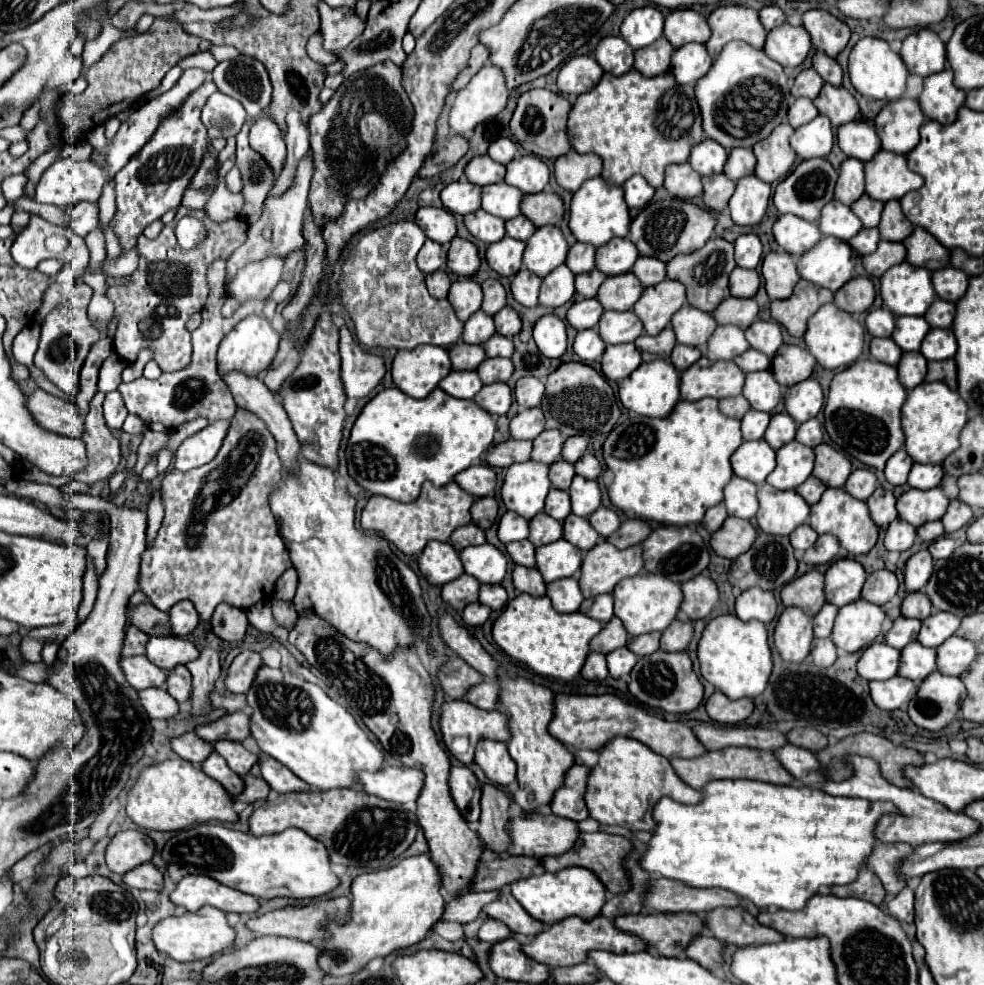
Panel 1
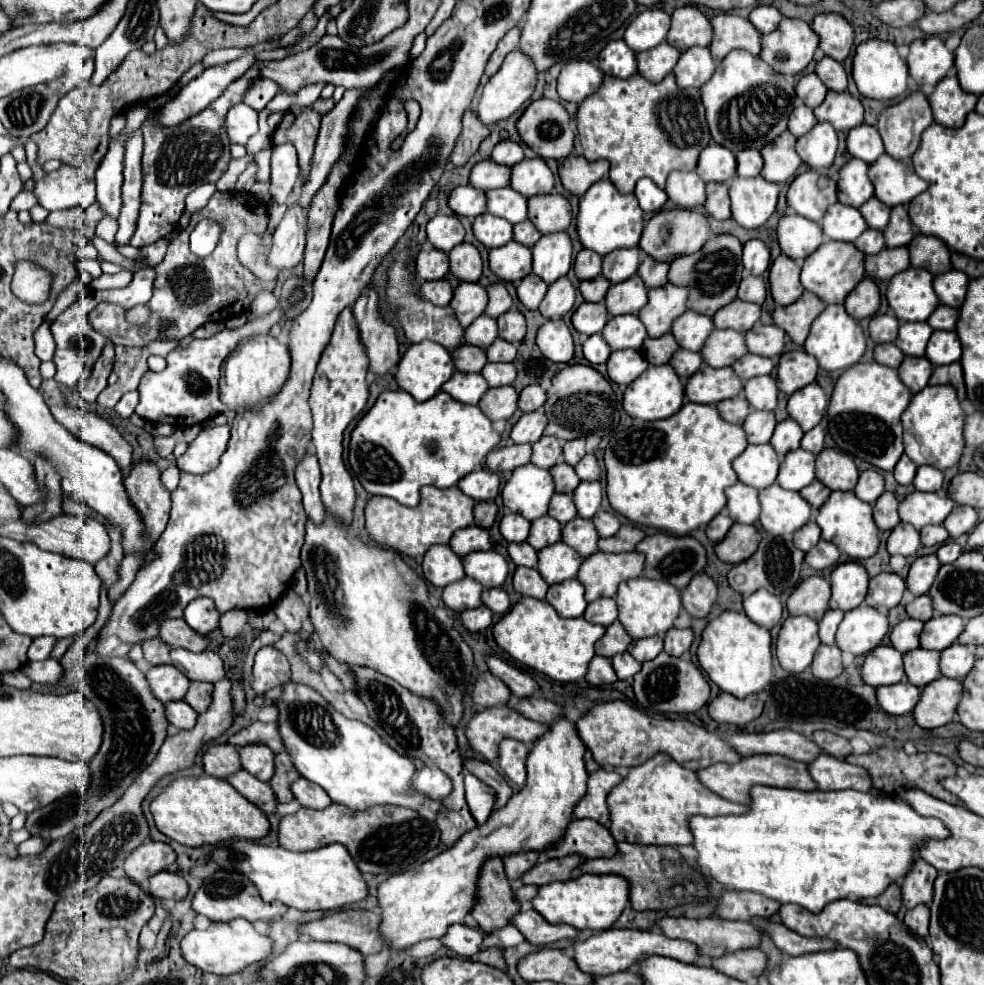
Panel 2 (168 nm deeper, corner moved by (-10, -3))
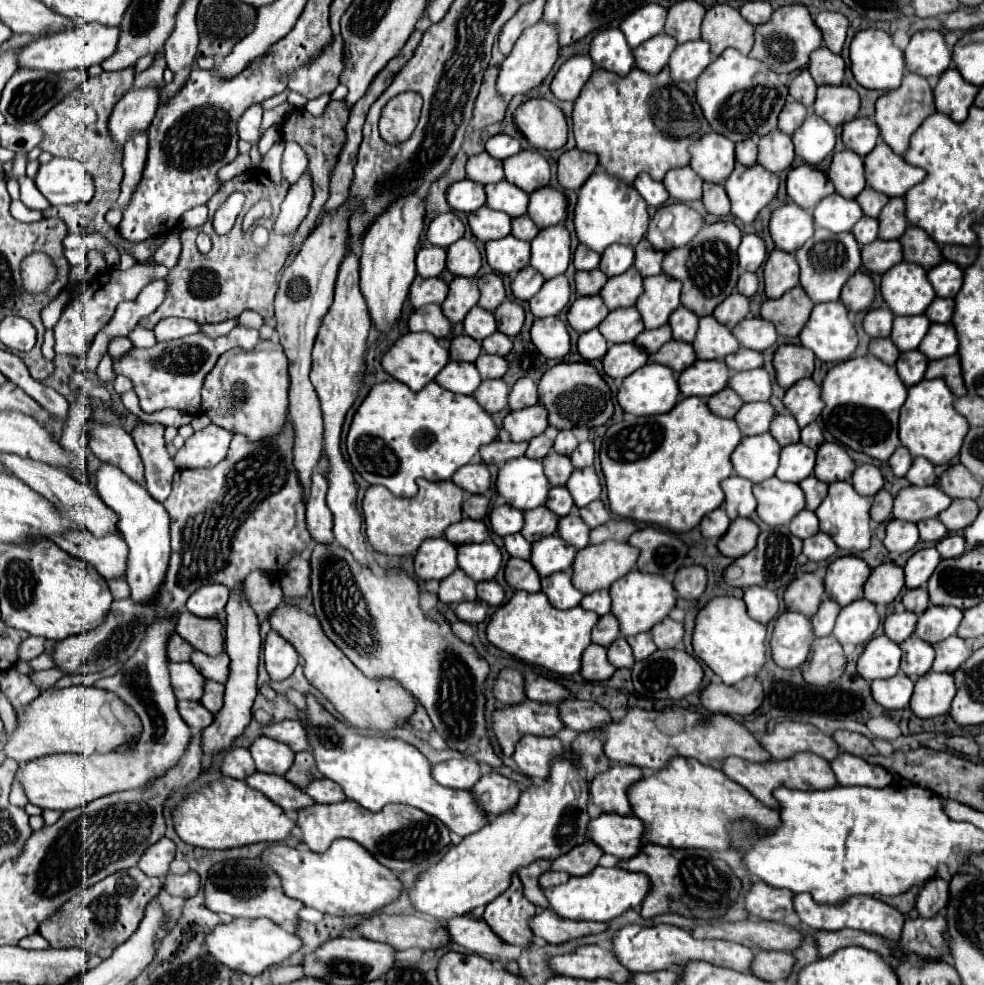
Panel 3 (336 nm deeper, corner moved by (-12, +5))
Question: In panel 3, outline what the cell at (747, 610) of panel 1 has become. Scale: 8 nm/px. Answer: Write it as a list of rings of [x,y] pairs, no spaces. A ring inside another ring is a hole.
[[[751,586],[751,588],[745,590],[743,600],[747,604],[749,616],[755,618],[761,624],[769,624],[777,616],[777,612],[779,612],[777,594],[771,592],[771,590],[767,590],[767,588]]]

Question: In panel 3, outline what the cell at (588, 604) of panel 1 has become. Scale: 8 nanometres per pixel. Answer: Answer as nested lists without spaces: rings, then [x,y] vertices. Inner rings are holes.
[[[597,590],[593,594],[587,594],[583,600],[581,600],[581,608],[585,610],[593,610],[597,612],[599,616],[605,616],[611,612],[611,596],[609,596],[609,590]]]

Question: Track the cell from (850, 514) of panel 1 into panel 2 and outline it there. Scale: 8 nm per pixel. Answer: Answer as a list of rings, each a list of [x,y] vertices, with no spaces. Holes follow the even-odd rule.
[[[831,492],[829,500],[819,508],[817,524],[821,528],[821,538],[827,542],[833,542],[849,558],[863,560],[877,552],[879,528],[873,522],[871,504],[859,500],[853,492]]]

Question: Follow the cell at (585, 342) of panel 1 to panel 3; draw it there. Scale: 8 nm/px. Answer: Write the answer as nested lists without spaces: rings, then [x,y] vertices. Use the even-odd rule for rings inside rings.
[[[595,328],[595,330],[589,330],[589,332],[583,332],[579,336],[579,342],[577,342],[577,348],[579,348],[579,354],[585,358],[585,360],[597,360],[597,358],[603,358],[605,352],[607,352],[607,340],[601,336],[601,332]]]

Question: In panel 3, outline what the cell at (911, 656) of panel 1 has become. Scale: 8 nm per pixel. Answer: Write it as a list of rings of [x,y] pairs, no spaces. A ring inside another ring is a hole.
[[[911,636],[911,638],[907,638],[907,642],[901,644],[901,650],[903,650],[901,670],[907,676],[917,678],[917,676],[923,676],[925,672],[931,670],[935,650],[933,650],[933,646],[929,642],[925,642],[925,640],[917,638],[917,636]]]

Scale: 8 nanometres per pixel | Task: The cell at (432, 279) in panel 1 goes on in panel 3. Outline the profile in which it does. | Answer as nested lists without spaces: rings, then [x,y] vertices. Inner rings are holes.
[[[415,276],[409,290],[409,298],[411,298],[411,304],[419,308],[425,304],[443,304],[443,300],[447,298],[447,292],[449,292],[449,286],[441,278]]]

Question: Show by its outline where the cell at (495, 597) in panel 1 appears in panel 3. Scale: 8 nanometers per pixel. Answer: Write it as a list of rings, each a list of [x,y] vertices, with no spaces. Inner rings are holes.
[[[489,580],[489,582],[479,582],[477,584],[477,596],[483,602],[489,602],[491,606],[501,606],[503,598],[505,598],[505,592],[495,580]]]

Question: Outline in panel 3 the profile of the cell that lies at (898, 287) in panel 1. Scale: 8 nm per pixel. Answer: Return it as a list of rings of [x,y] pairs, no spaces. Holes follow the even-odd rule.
[[[899,262],[883,274],[881,294],[897,316],[923,314],[935,300],[927,270],[911,262]]]

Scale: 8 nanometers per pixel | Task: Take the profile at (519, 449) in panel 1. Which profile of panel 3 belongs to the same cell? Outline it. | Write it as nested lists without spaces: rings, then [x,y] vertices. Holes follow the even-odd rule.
[[[495,440],[487,446],[481,446],[479,454],[483,458],[485,464],[495,464],[495,466],[501,466],[505,464],[507,460],[511,458],[521,458],[525,456],[525,450],[527,450],[527,442],[501,442],[501,440]]]

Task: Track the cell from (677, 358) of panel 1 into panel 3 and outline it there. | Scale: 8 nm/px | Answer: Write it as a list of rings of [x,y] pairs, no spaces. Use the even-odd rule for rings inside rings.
[[[671,340],[667,344],[661,346],[661,350],[657,354],[653,354],[655,362],[661,362],[665,366],[669,366],[673,372],[683,372],[687,366],[695,364],[697,356],[691,344],[687,342],[679,342],[679,340]]]

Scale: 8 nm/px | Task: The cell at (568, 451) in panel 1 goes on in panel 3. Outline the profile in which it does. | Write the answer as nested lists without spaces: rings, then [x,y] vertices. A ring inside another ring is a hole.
[[[561,430],[559,436],[555,438],[555,446],[553,446],[553,450],[555,450],[557,454],[565,454],[565,456],[569,456],[569,454],[577,448],[577,444],[579,444],[579,440],[575,438],[575,434],[573,434],[571,430]]]

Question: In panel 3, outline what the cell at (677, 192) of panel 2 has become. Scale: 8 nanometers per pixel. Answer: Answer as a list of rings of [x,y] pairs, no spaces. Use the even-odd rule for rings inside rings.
[[[683,166],[683,168],[675,168],[669,170],[663,184],[667,186],[667,192],[679,200],[679,202],[689,202],[689,200],[699,200],[701,198],[701,186],[703,186],[703,178],[699,178],[699,174],[693,172],[691,166]]]

